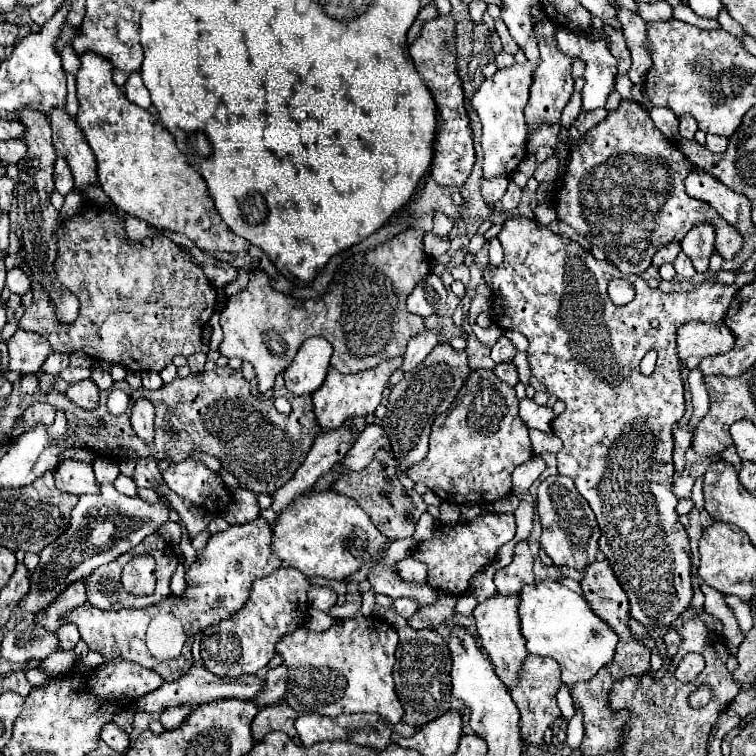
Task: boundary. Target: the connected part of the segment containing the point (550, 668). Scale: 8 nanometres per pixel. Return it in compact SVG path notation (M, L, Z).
M528 655L520 673L520 685L516 685L514 689L510 689L512 699L516 703L516 707L520 709L520 729L522 729L522 737L528 743L536 743L542 749L546 749L544 745L544 731L556 721L560 719L560 709L556 705L556 691L560 689L560 665L550 659L550 657L536 657L536 655Z

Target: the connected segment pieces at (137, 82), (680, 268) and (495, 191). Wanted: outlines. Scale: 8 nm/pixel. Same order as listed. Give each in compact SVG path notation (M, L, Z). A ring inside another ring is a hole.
M138 71L130 73L130 77L128 77L126 85L124 85L124 93L126 93L126 97L128 97L132 103L140 105L142 109L148 109L148 107L150 107L150 93L148 93L148 89L144 87L142 77L140 77Z
M680 253L672 265L674 265L676 273L678 273L682 279L690 279L690 277L694 277L694 275L696 275L694 265L692 265L692 261L690 261L690 257L686 257L684 253Z
M498 177L494 181L482 179L480 191L482 191L482 197L484 197L486 205L494 205L496 201L500 201L504 197L504 193L506 193L506 187L508 187L508 179L506 177Z

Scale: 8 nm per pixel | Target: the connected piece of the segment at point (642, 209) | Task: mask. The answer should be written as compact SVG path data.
M622 99L618 109L586 133L582 145L570 147L566 177L554 191L558 219L600 247L618 269L648 269L660 247L680 243L700 223L714 227L716 253L724 259L736 259L742 253L744 239L712 205L686 193L684 179L692 169L698 167L662 135L648 111Z

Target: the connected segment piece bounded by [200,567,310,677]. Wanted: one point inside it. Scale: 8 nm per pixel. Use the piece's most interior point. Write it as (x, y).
(243, 643)

